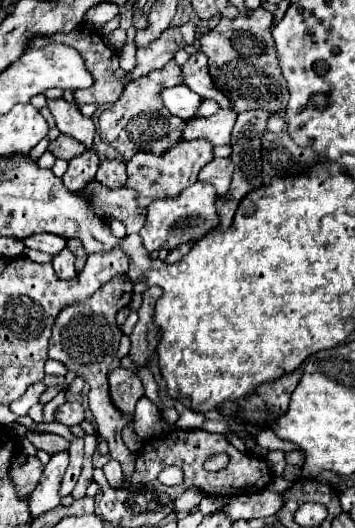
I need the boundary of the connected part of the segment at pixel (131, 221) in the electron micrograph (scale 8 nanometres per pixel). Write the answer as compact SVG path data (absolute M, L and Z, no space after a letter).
M92 181L88 185L88 189L96 191L98 195L92 197L98 207L104 211L106 221L110 223L112 219L120 219L126 225L126 233L138 233L144 227L144 219L146 219L146 209L140 209L136 203L138 193L134 189L122 187L122 189L106 189L104 185L98 185L96 181Z

